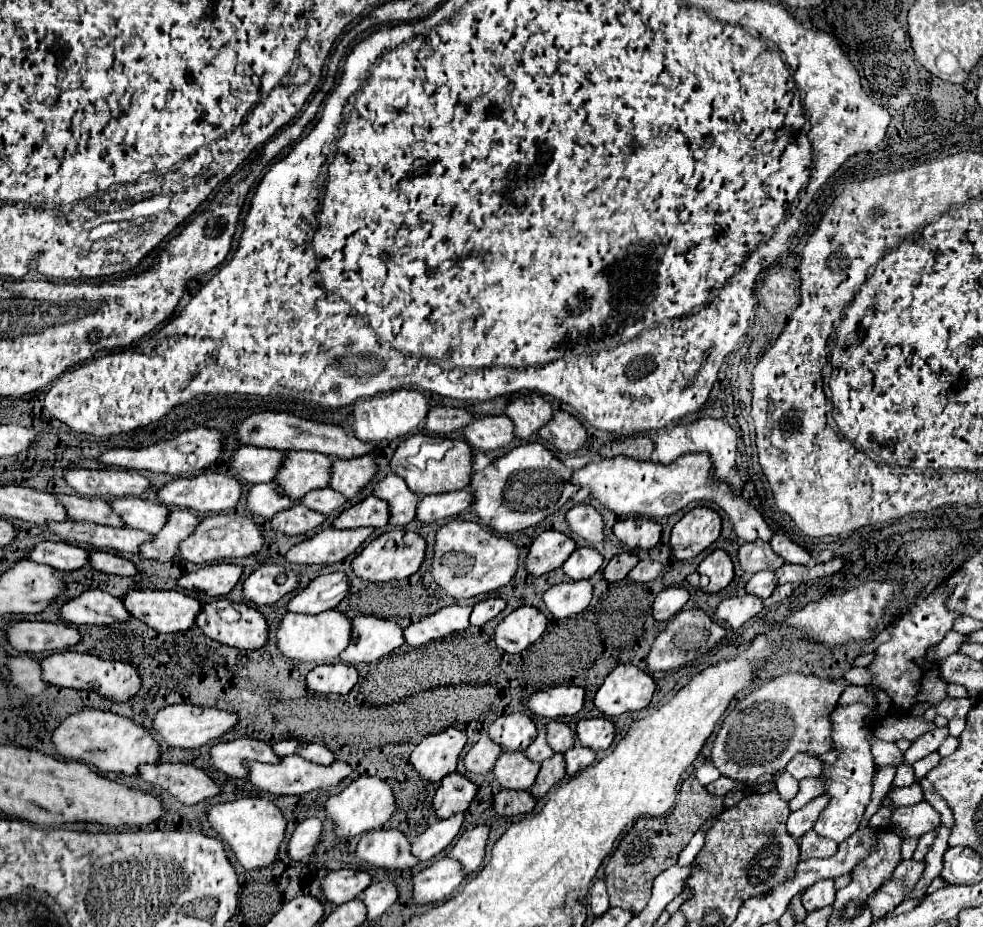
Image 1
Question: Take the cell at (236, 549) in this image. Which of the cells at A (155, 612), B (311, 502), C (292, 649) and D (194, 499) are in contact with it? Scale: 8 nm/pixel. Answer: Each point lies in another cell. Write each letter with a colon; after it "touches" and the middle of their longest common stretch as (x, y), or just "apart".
A: apart
B: apart
C: apart
D: touches (213, 514)

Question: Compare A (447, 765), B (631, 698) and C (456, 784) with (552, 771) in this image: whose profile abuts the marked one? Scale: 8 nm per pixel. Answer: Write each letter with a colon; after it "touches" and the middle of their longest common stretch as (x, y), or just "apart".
A: apart
B: apart
C: apart

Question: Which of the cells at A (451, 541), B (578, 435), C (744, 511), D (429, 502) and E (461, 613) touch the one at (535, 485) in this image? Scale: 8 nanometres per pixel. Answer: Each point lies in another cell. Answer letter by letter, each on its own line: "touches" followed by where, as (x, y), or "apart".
A: touches (492, 530)
B: touches (544, 442)
C: touches (572, 482)
D: touches (473, 497)
E: apart

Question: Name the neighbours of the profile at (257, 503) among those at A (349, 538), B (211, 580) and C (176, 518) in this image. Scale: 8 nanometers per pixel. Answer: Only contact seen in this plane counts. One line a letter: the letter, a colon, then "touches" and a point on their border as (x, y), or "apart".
A: apart
B: apart
C: apart

